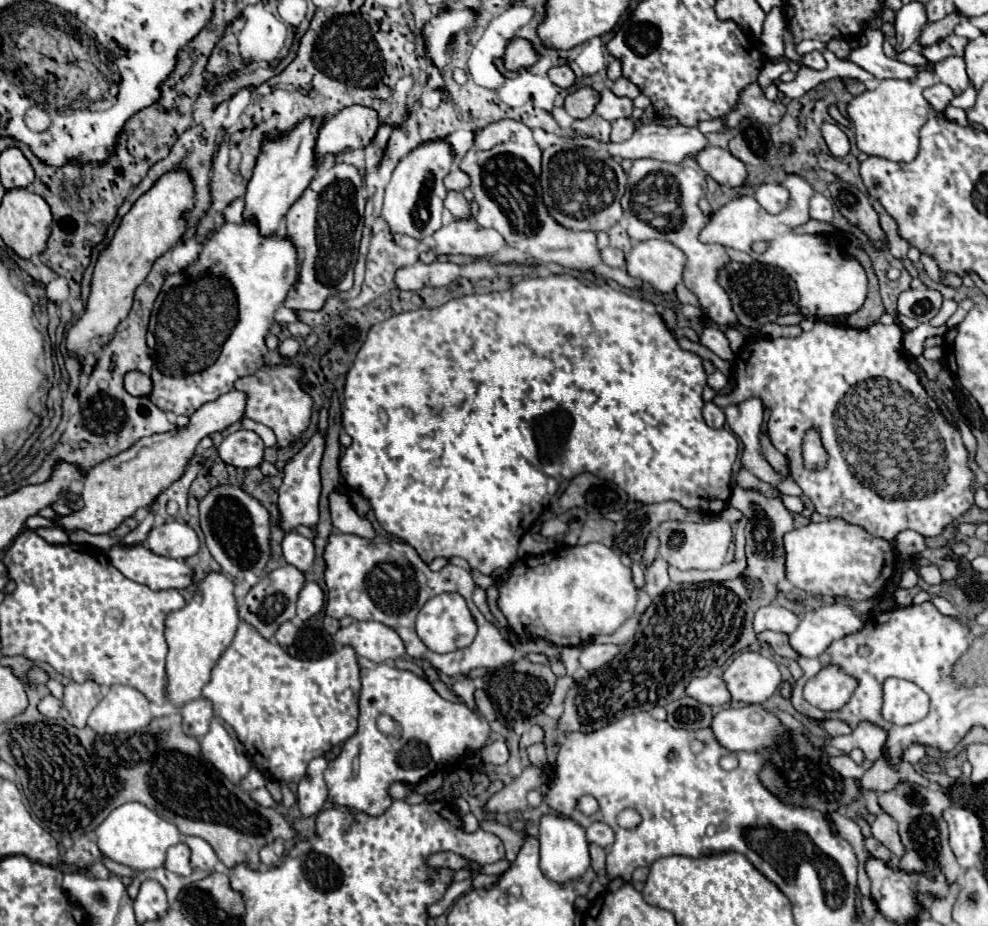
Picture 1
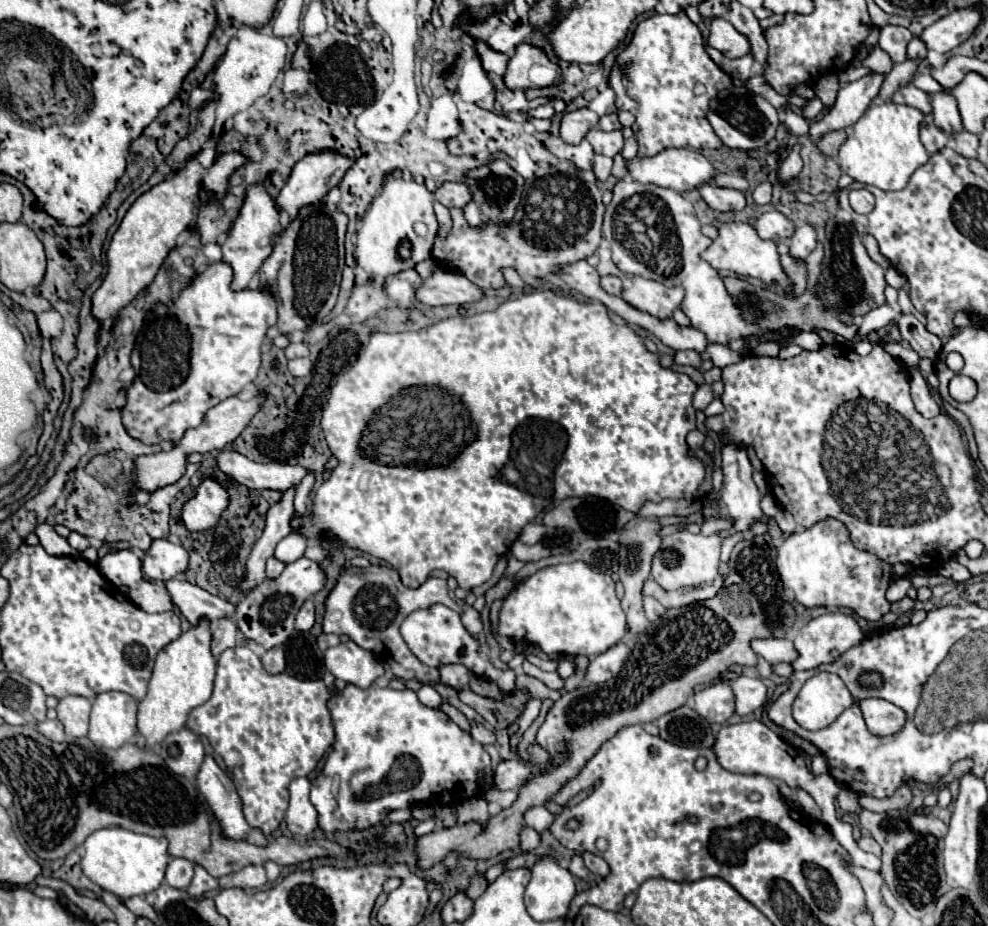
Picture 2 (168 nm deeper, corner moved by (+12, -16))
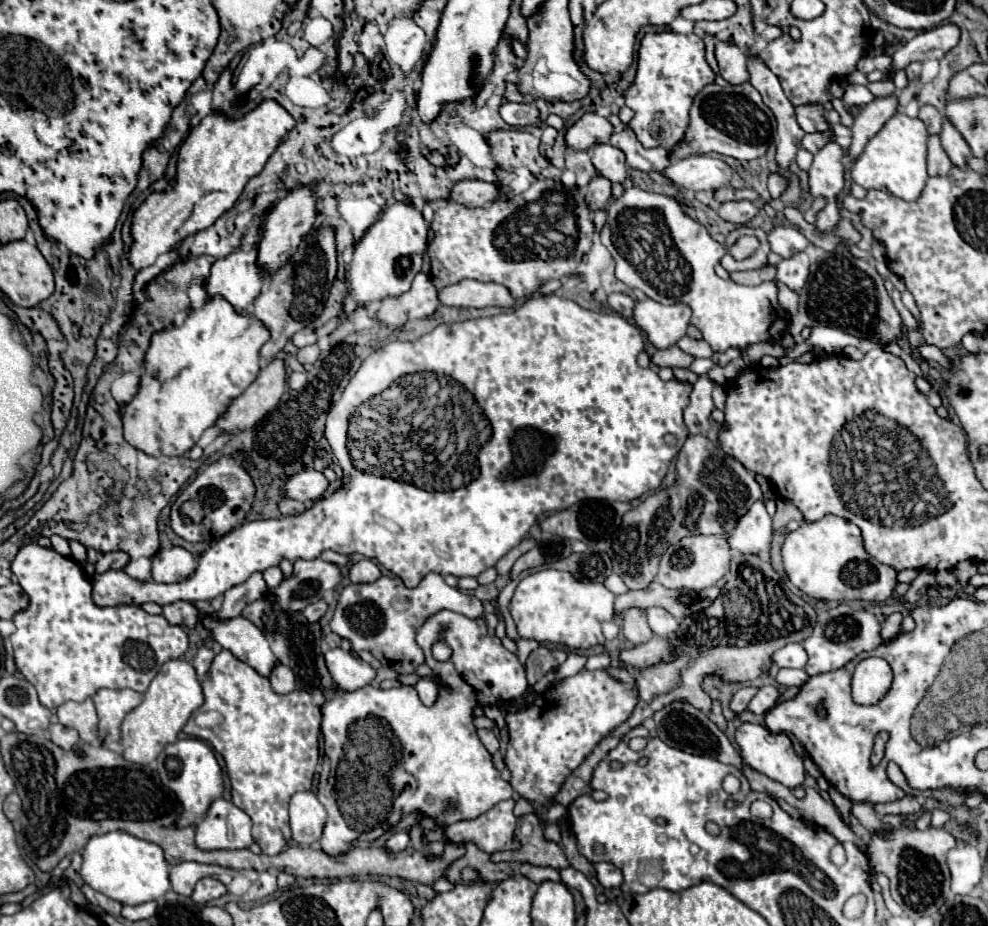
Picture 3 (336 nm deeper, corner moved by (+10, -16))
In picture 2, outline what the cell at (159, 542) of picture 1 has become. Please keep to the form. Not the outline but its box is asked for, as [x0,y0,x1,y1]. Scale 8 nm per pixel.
[143,540,189,580]

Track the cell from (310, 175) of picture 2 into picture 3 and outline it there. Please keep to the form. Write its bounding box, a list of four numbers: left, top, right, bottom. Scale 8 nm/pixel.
[257,186,317,270]

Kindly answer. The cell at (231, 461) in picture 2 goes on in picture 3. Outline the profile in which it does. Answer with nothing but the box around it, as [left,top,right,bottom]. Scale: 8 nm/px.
[283,470,329,500]

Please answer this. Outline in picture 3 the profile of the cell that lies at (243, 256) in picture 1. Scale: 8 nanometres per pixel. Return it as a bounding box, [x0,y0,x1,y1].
[123,296,269,456]

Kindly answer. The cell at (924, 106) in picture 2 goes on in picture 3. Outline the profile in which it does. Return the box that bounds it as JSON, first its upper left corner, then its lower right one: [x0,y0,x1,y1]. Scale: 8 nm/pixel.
[919,104,943,134]

